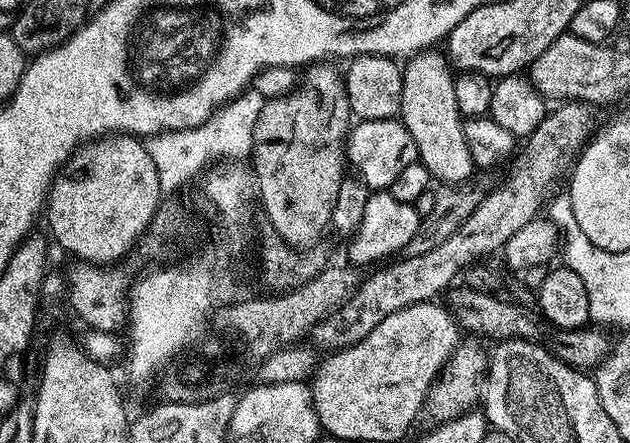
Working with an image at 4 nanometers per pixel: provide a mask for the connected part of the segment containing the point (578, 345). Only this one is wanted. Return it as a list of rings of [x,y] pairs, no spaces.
[[[456,285],[447,292],[446,306],[469,336],[479,337],[481,340],[503,341],[506,339],[530,339],[539,341],[558,361],[577,369],[595,369],[607,357],[610,340],[603,335],[601,328],[596,325],[585,325],[574,329],[553,327],[551,323],[542,321],[535,310],[521,307],[511,298],[500,299],[499,294],[478,293],[478,289],[470,289],[463,285]]]

